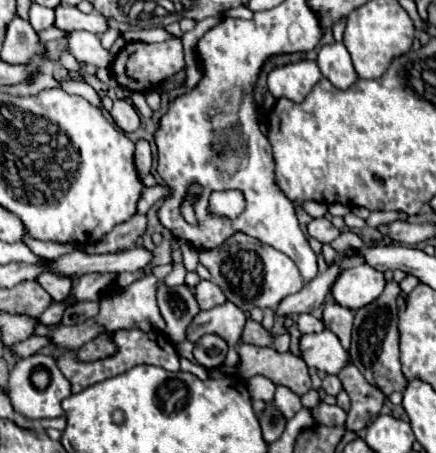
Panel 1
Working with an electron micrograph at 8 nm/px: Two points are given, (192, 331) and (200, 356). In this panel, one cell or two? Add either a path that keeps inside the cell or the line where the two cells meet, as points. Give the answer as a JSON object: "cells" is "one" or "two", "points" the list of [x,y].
{"cells":"two","points":[[195,344],[203,336],[209,334],[216,334],[223,338],[227,342],[229,350],[225,362],[220,368]]}

